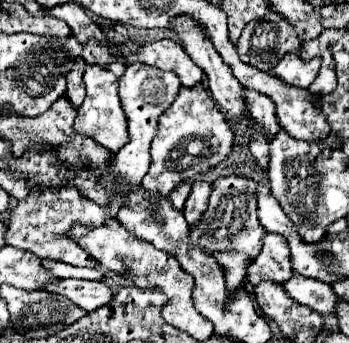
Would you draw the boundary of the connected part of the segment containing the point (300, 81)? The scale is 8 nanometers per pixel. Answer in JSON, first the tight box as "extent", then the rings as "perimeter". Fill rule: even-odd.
{"extent":[269,53,321,89],"perimeter":[[[289,53],[289,57],[283,57],[277,63],[277,67],[273,67],[269,73],[273,77],[279,77],[281,81],[285,81],[287,85],[307,89],[313,83],[313,77],[317,77],[319,65],[321,65],[321,61],[317,61],[317,59],[301,61],[299,57],[293,57],[293,53]]]}

